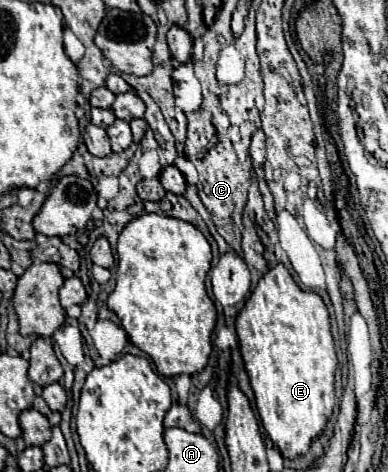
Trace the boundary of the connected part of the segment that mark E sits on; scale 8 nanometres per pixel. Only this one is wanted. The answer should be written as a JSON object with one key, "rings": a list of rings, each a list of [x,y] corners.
{"rings":[[[279,262],[261,276],[235,328],[267,436],[283,456],[305,454],[311,440],[325,430],[335,406],[337,356],[325,302],[317,292],[299,288]]]}

